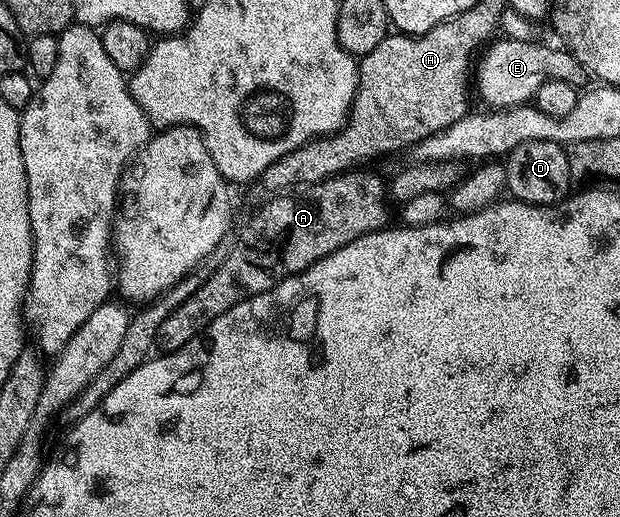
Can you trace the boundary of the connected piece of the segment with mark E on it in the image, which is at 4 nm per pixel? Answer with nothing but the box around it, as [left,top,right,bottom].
[478,39,588,108]

